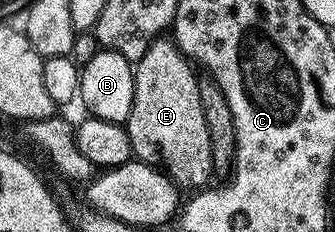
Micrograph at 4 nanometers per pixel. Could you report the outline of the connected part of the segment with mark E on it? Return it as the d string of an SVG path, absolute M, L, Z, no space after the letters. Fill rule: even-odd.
M158 37L154 39L147 49L147 53L143 53L143 57L136 60L133 68L133 104L129 118L123 124L131 137L131 149L134 156L140 162L162 171L181 189L201 187L208 179L214 178L211 138L207 131L207 120L200 100L199 79L198 76L193 76L192 69L194 70L190 60L182 55L172 38Z

